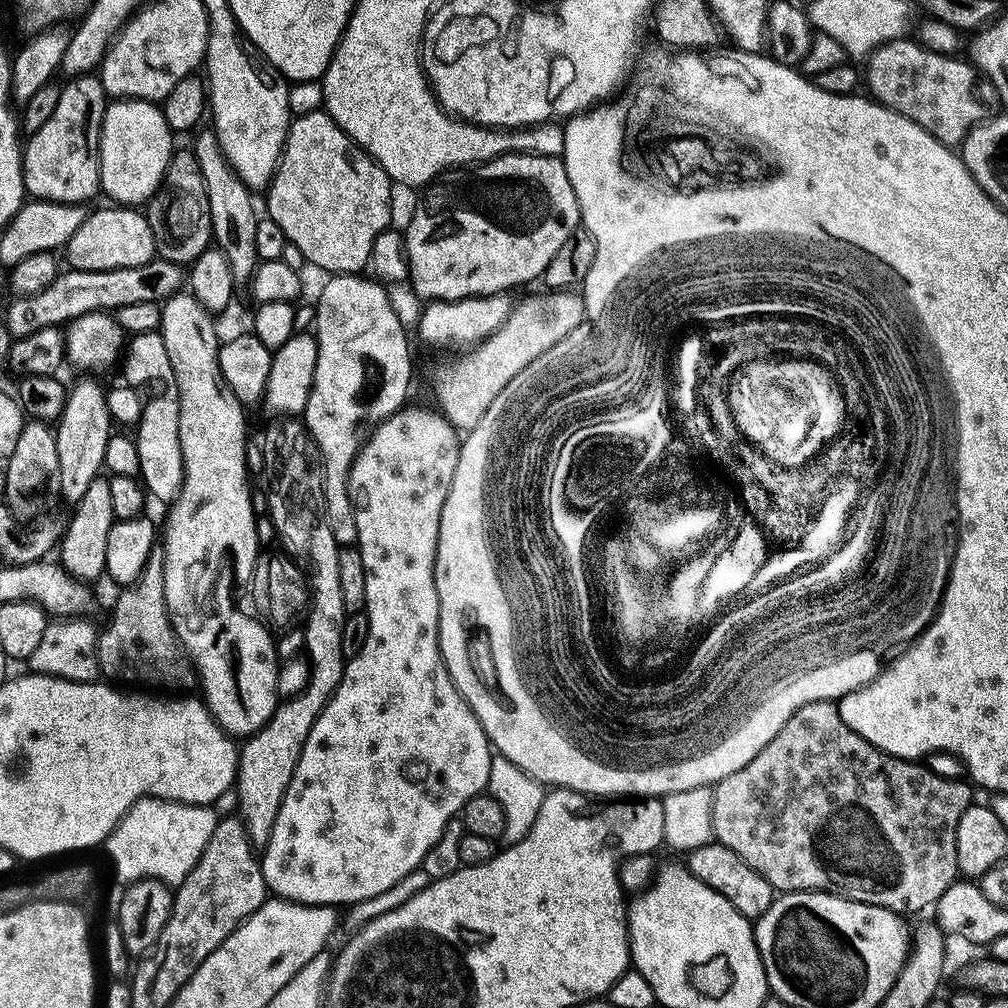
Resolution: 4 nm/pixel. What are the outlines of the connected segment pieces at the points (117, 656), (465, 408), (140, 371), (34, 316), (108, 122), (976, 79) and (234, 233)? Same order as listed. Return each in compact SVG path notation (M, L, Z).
M163 547L152 549L144 573L133 584L121 587L119 592L108 625L104 629L101 627L96 637L99 671L108 675L105 677L109 681L128 684L124 686L143 686L148 690L188 690L191 684L193 687L198 680L196 669L168 617L164 597Z
M556 290L544 295L548 296L532 296L529 300L522 301L521 304L517 303L508 313L508 321L500 329L489 334L479 344L469 347L467 351L460 354L465 354L465 356L458 357L448 369L437 370L436 396L440 399L438 408L453 428L471 430L474 426L478 426L478 422L482 418L482 414L486 414L490 402L494 402L496 395L504 389L506 382L510 382L510 378L514 378L514 374L518 374L526 366L530 366L530 362L534 362L544 352L548 352L550 346L554 346L566 334L570 334L575 328L579 328L585 323L584 303L575 291Z
M155 332L137 333L131 337L124 352L123 381L132 387L142 386L152 382L164 382L168 388L162 398L162 414L141 415L136 426L134 439L138 446L140 475L145 491L165 504L176 499L184 481L184 463L182 462L181 436L178 434L178 418L180 417L180 396L175 386L176 379L170 358L166 353L165 340Z
M154 258L142 266L126 266L118 270L57 271L54 282L29 296L9 299L8 309L2 316L14 338L34 334L38 330L67 325L87 312L108 312L133 302L163 302L181 291L186 280L183 267L169 260Z
M120 98L109 103L100 127L100 186L103 195L108 195L112 199L109 201L120 206L140 206L151 200L172 157L172 138L174 132L168 127L163 111L153 101Z
M908 38L905 44L897 44L895 40L890 40L889 43L892 48L888 48L888 52L880 52L880 56L875 56L876 60L869 55L866 60L866 80L876 80L876 88L880 88L879 103L910 118L910 122L922 126L922 130L938 138L938 142L949 146L963 145L968 131L985 119L984 100L993 99L992 85L982 82L981 73L967 59L964 61L956 56L932 52L912 38Z
M215 131L200 132L196 136L194 151L198 158L198 166L202 166L202 178L206 182L206 198L210 198L210 218L212 219L212 239L215 247L226 254L230 262L232 277L237 282L251 281L256 271L257 259L254 250L254 226L258 219L258 211L252 205L253 189L247 188L238 178L238 174L230 166L222 146L218 142Z

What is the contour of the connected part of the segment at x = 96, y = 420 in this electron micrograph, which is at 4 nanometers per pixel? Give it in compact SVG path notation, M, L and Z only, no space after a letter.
M84 378L70 388L64 412L61 413L54 431L57 440L58 466L55 475L60 475L60 492L74 506L86 494L90 482L101 475L105 467L104 455L108 437L113 435L114 421L107 410L106 388L96 378Z

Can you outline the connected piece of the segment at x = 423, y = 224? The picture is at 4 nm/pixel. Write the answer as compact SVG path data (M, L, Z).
M507 152L505 156L499 156L498 158L487 160L481 164L473 164L467 168L449 170L435 182L427 185L427 187L419 193L419 196L420 201L417 202L416 209L413 210L412 217L408 220L408 229L404 228L402 233L404 237L404 251L407 252L408 261L407 279L410 283L412 282L413 290L424 299L424 302L435 302L437 300L471 300L474 296L498 296L511 293L511 288L516 288L519 284L528 284L531 280L539 281L541 277L543 277L546 266L550 266L550 258L554 258L554 254L558 254L558 249L562 246L562 242L566 242L566 238L570 238L570 234L581 227L578 198L574 194L574 186L570 186L570 178L566 174L566 166L564 165L563 159L559 156L538 156L535 152Z

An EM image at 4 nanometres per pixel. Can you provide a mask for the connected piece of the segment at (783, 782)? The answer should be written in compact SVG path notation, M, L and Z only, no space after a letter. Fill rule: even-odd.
M815 700L799 708L785 722L782 730L778 730L778 734L774 734L774 738L770 738L770 742L766 742L766 746L762 746L762 750L758 750L758 754L754 754L754 758L750 758L746 766L742 766L742 770L722 778L714 785L712 788L712 835L715 843L734 850L734 854L738 854L738 858L742 858L746 866L758 870L758 874L762 874L762 878L766 878L766 882L770 882L770 886L777 893L831 892L834 896L844 896L854 902L873 904L901 914L920 912L928 907L931 909L960 876L958 842L956 841L958 818L962 818L962 814L966 814L968 807L974 803L974 796L972 796L974 788L971 783L963 779L962 781L951 780L948 776L939 776L938 773L931 772L924 764L927 763L903 760L890 755L889 752L883 752L881 748L866 742L866 738L850 730L846 722L842 722L840 709L833 701ZM868 819L876 823L885 846L892 852L872 852L872 824Z

